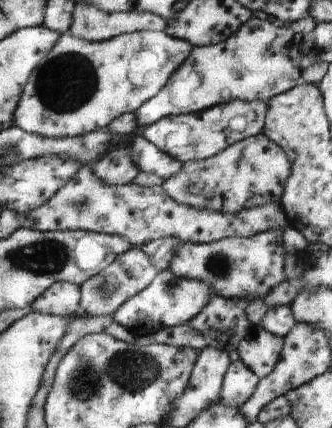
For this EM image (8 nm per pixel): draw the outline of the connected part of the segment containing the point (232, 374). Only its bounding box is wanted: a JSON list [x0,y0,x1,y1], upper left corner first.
[219,359,260,409]

